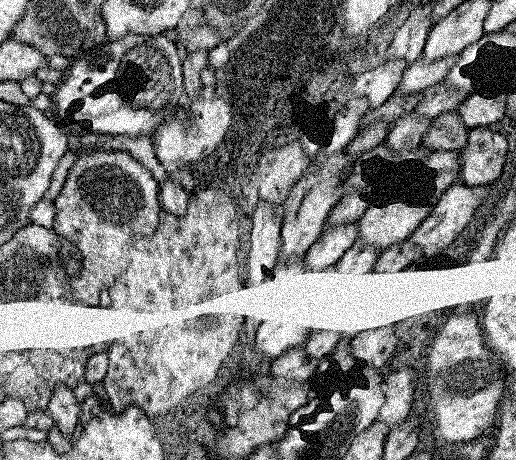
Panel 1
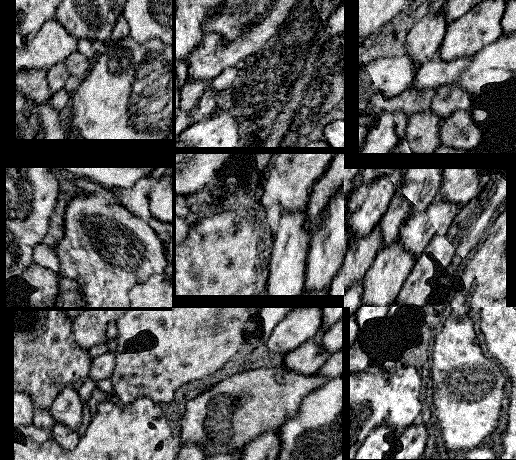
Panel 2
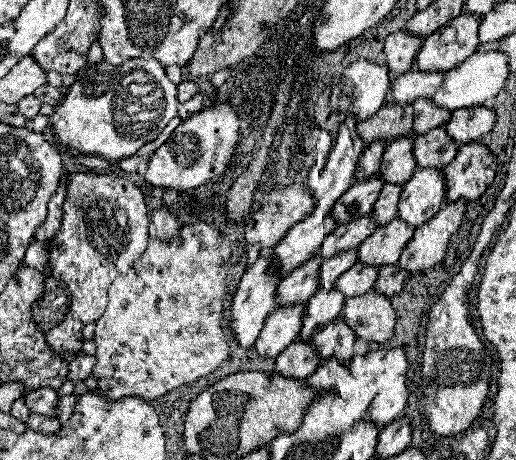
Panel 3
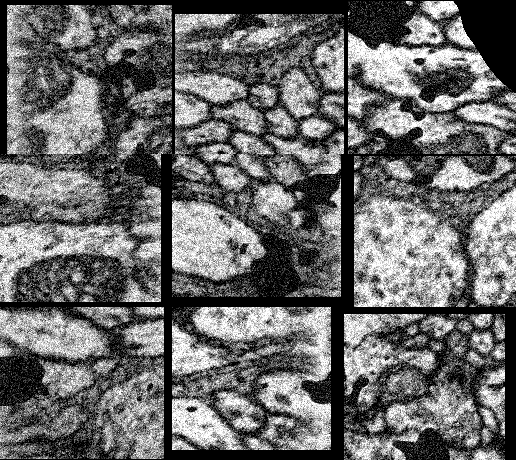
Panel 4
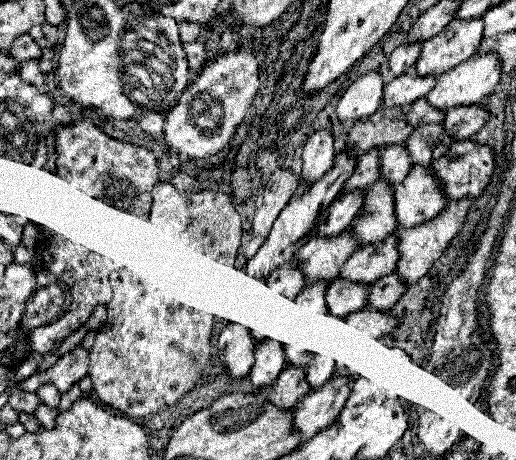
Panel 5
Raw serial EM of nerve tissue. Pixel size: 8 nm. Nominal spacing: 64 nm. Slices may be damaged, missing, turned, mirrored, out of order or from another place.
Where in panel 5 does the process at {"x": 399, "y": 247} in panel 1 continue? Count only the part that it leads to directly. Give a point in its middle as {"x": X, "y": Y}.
{"x": 388, "y": 290}

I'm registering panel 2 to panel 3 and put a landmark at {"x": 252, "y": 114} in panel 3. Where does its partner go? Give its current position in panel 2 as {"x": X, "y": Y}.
{"x": 260, "y": 102}

